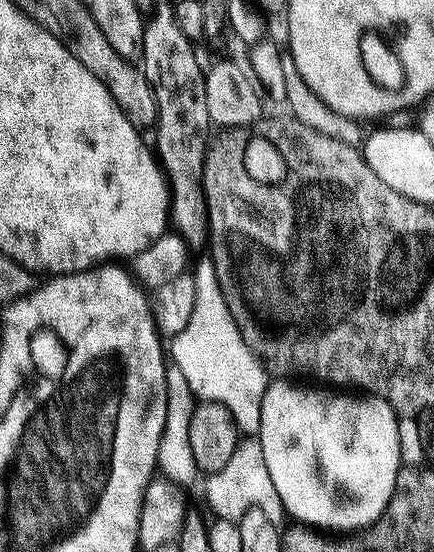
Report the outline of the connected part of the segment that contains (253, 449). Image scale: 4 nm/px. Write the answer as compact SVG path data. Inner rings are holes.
M246 438L239 441L231 460L218 472L206 479L206 498L214 516L217 519L237 521L244 512L252 507L258 507L274 525L281 525L286 513L276 492L272 478L268 476L268 468L264 463L262 446L256 438Z

